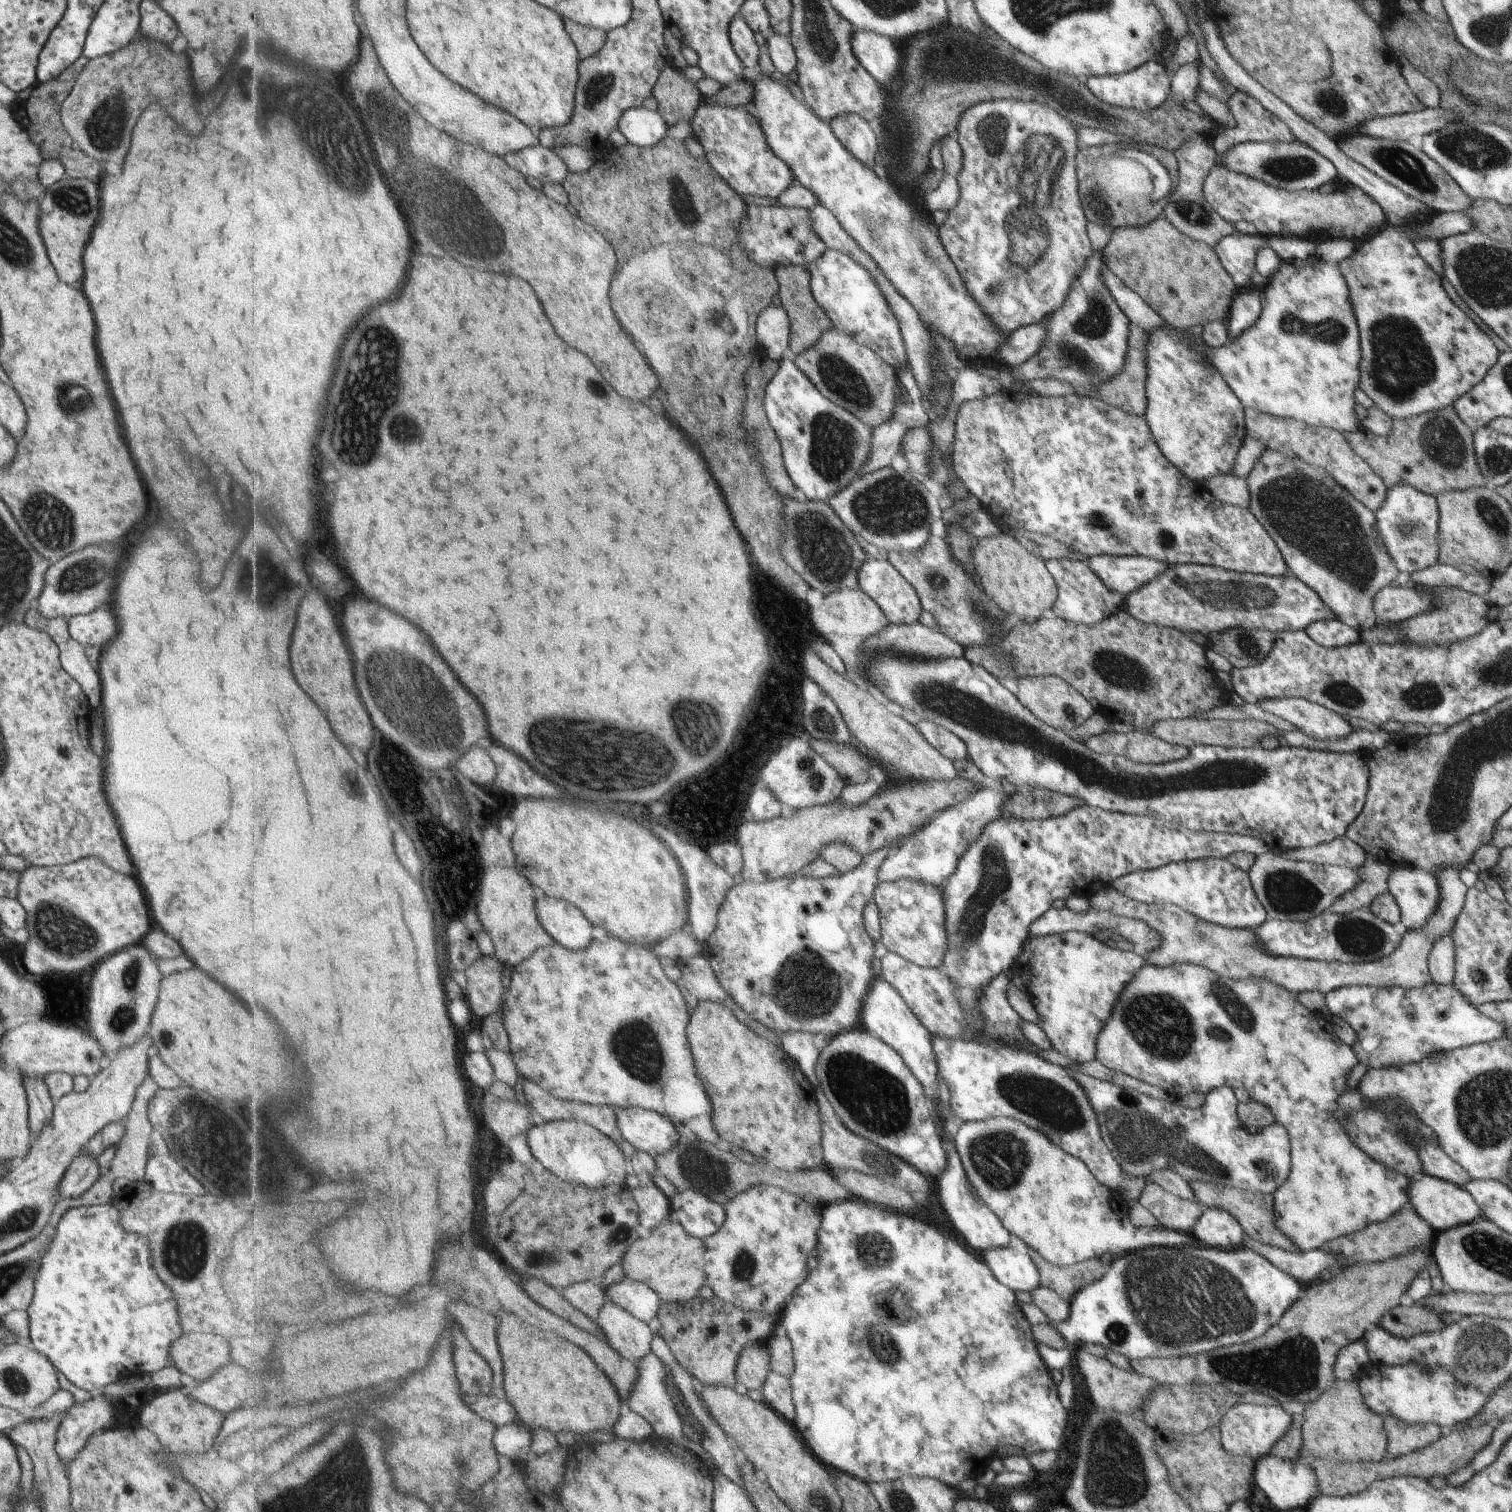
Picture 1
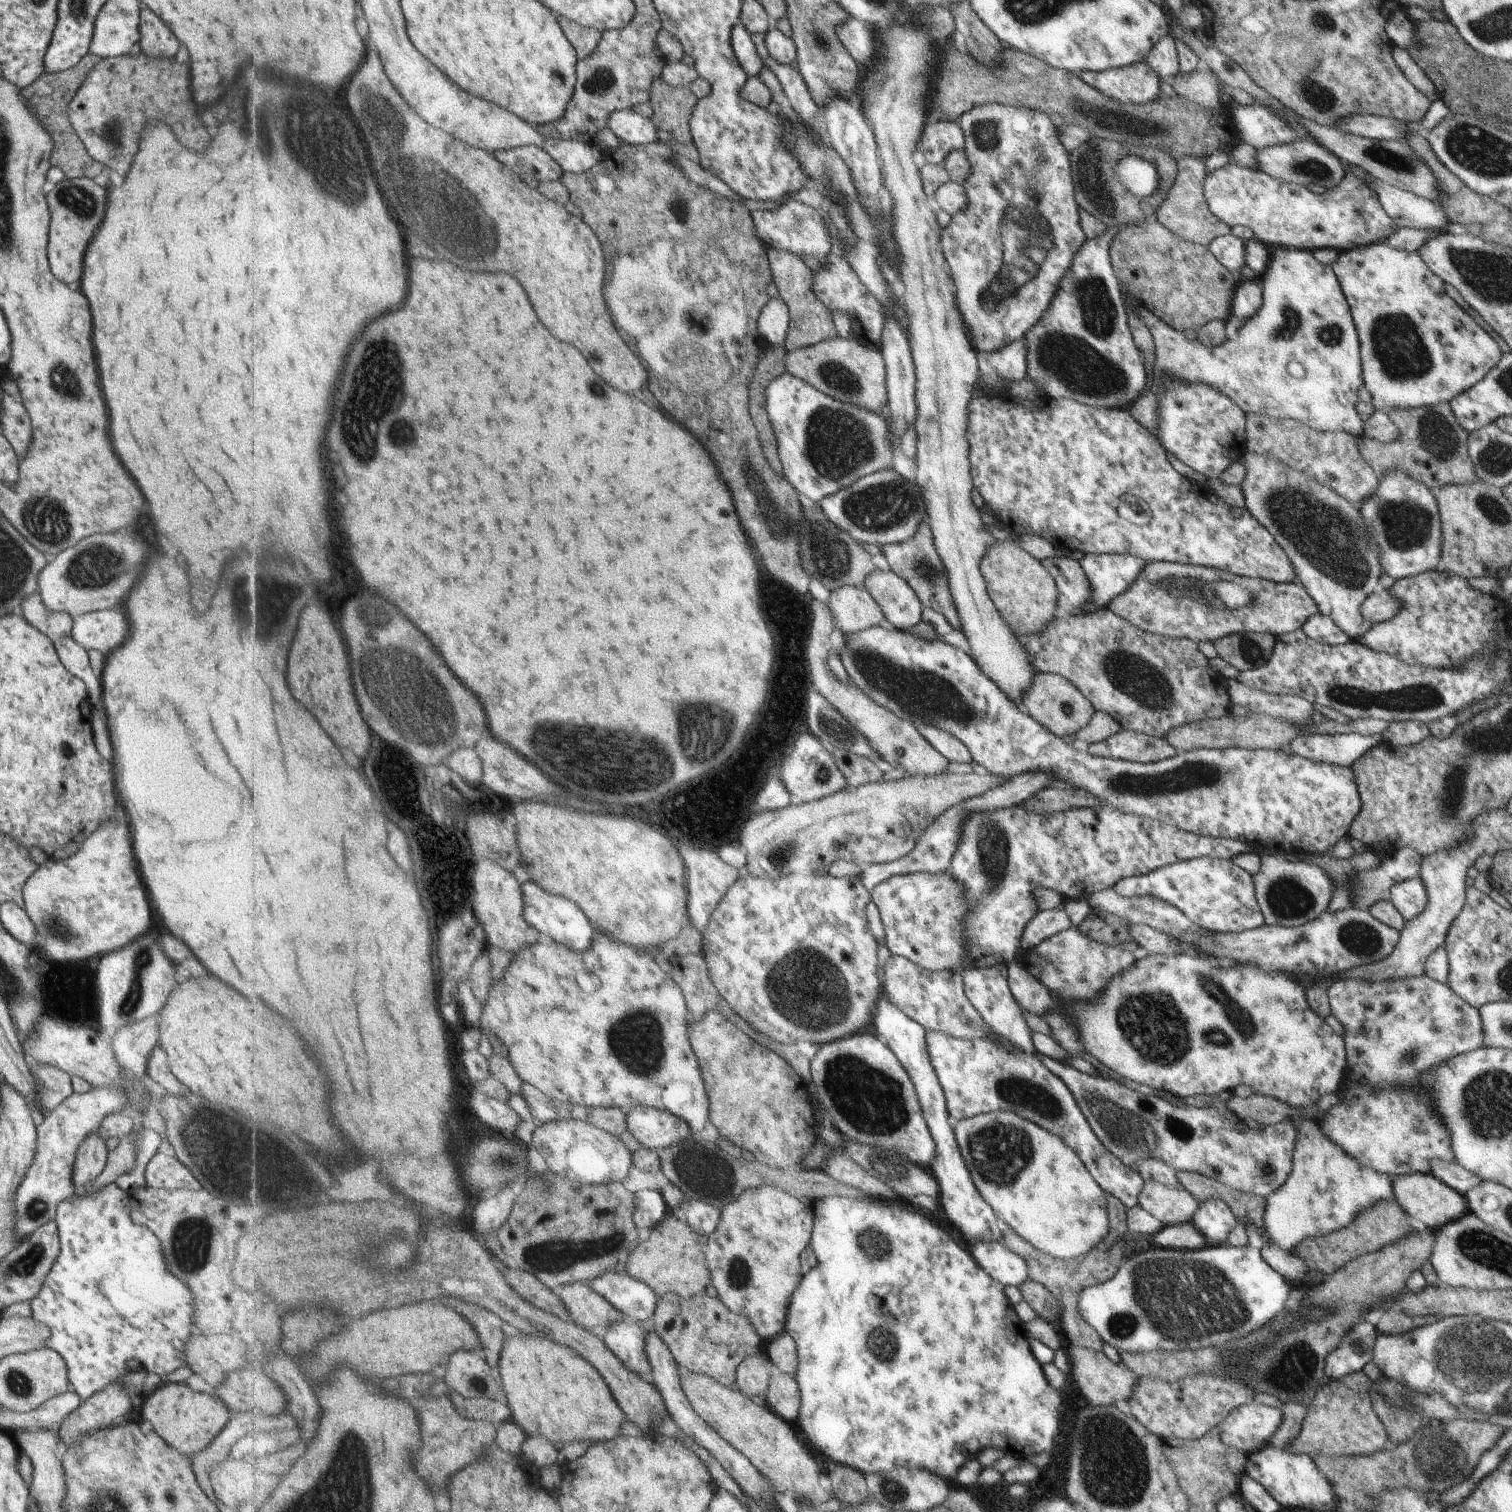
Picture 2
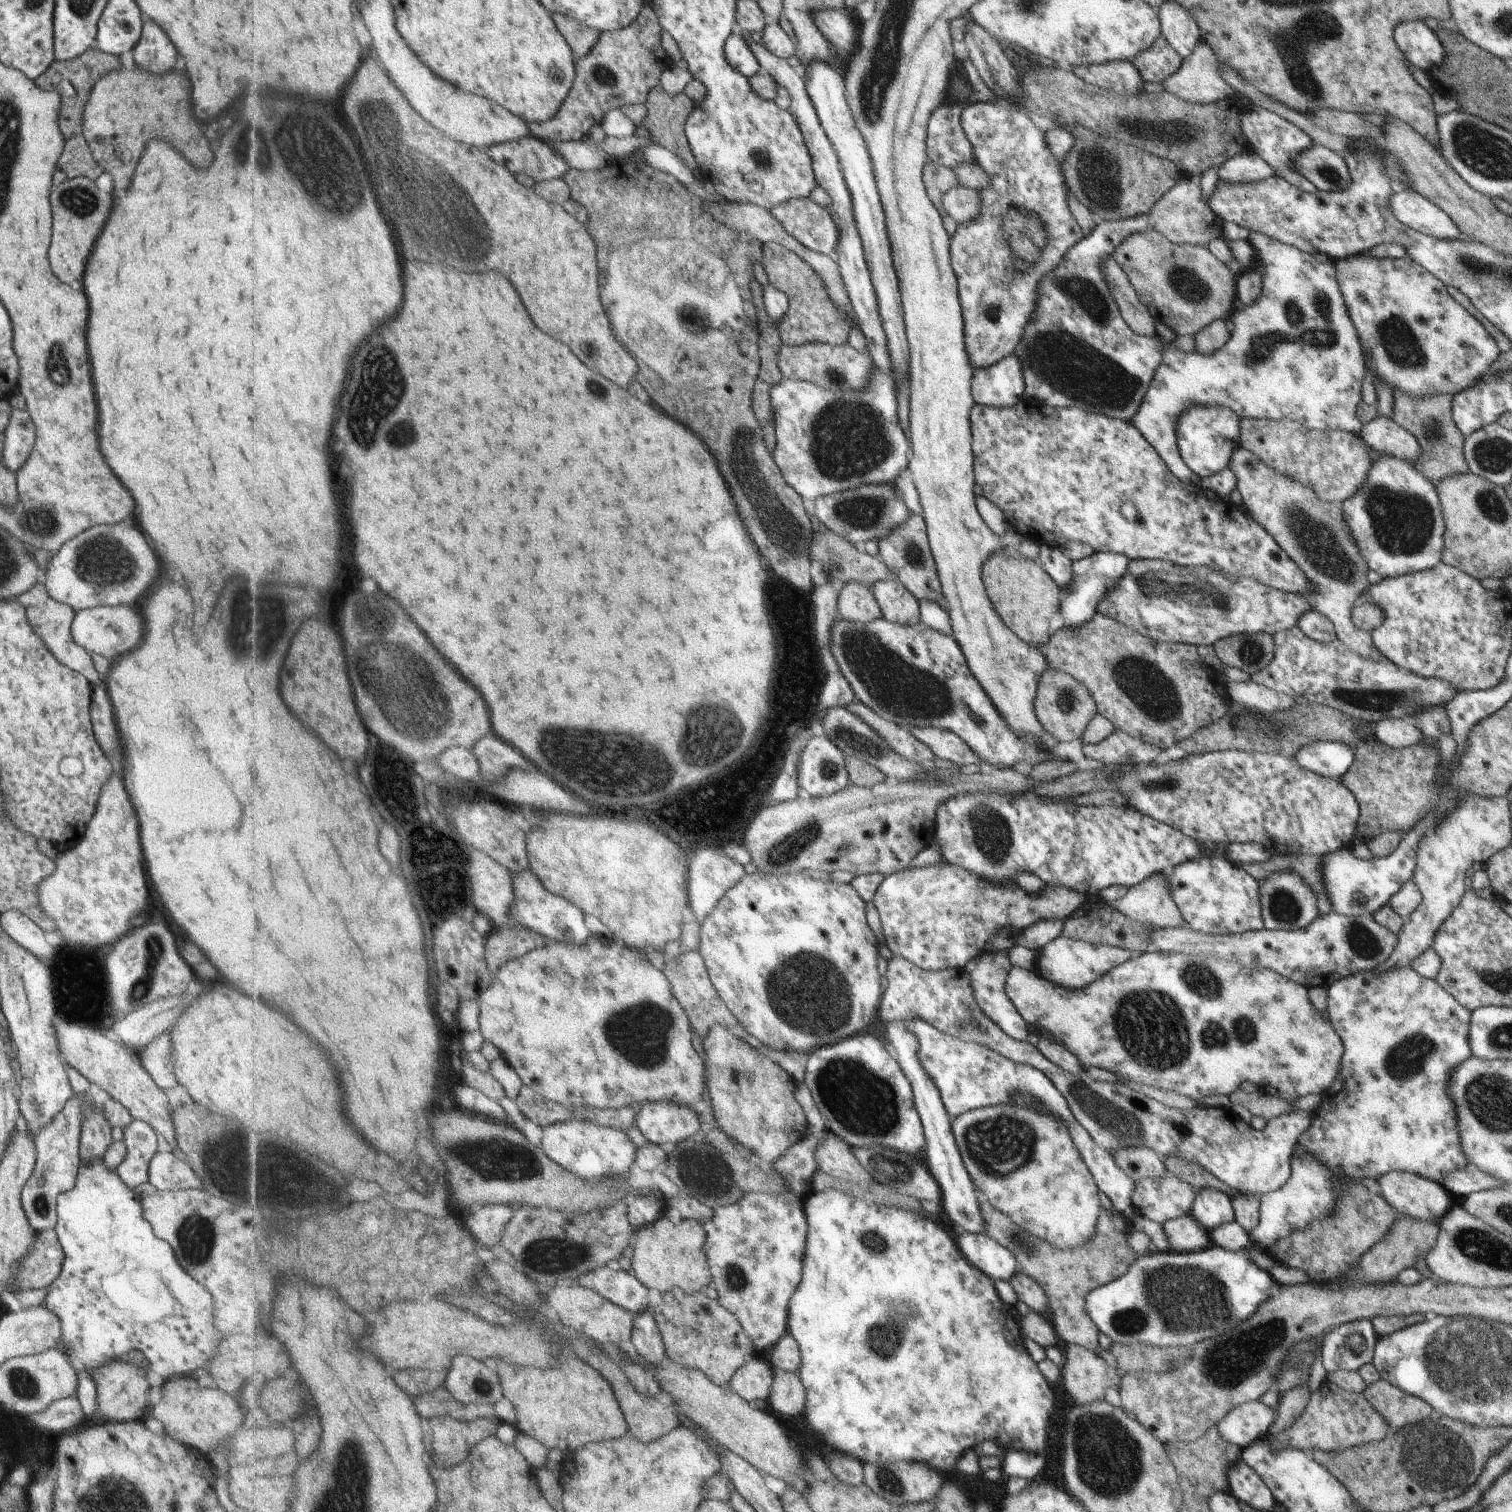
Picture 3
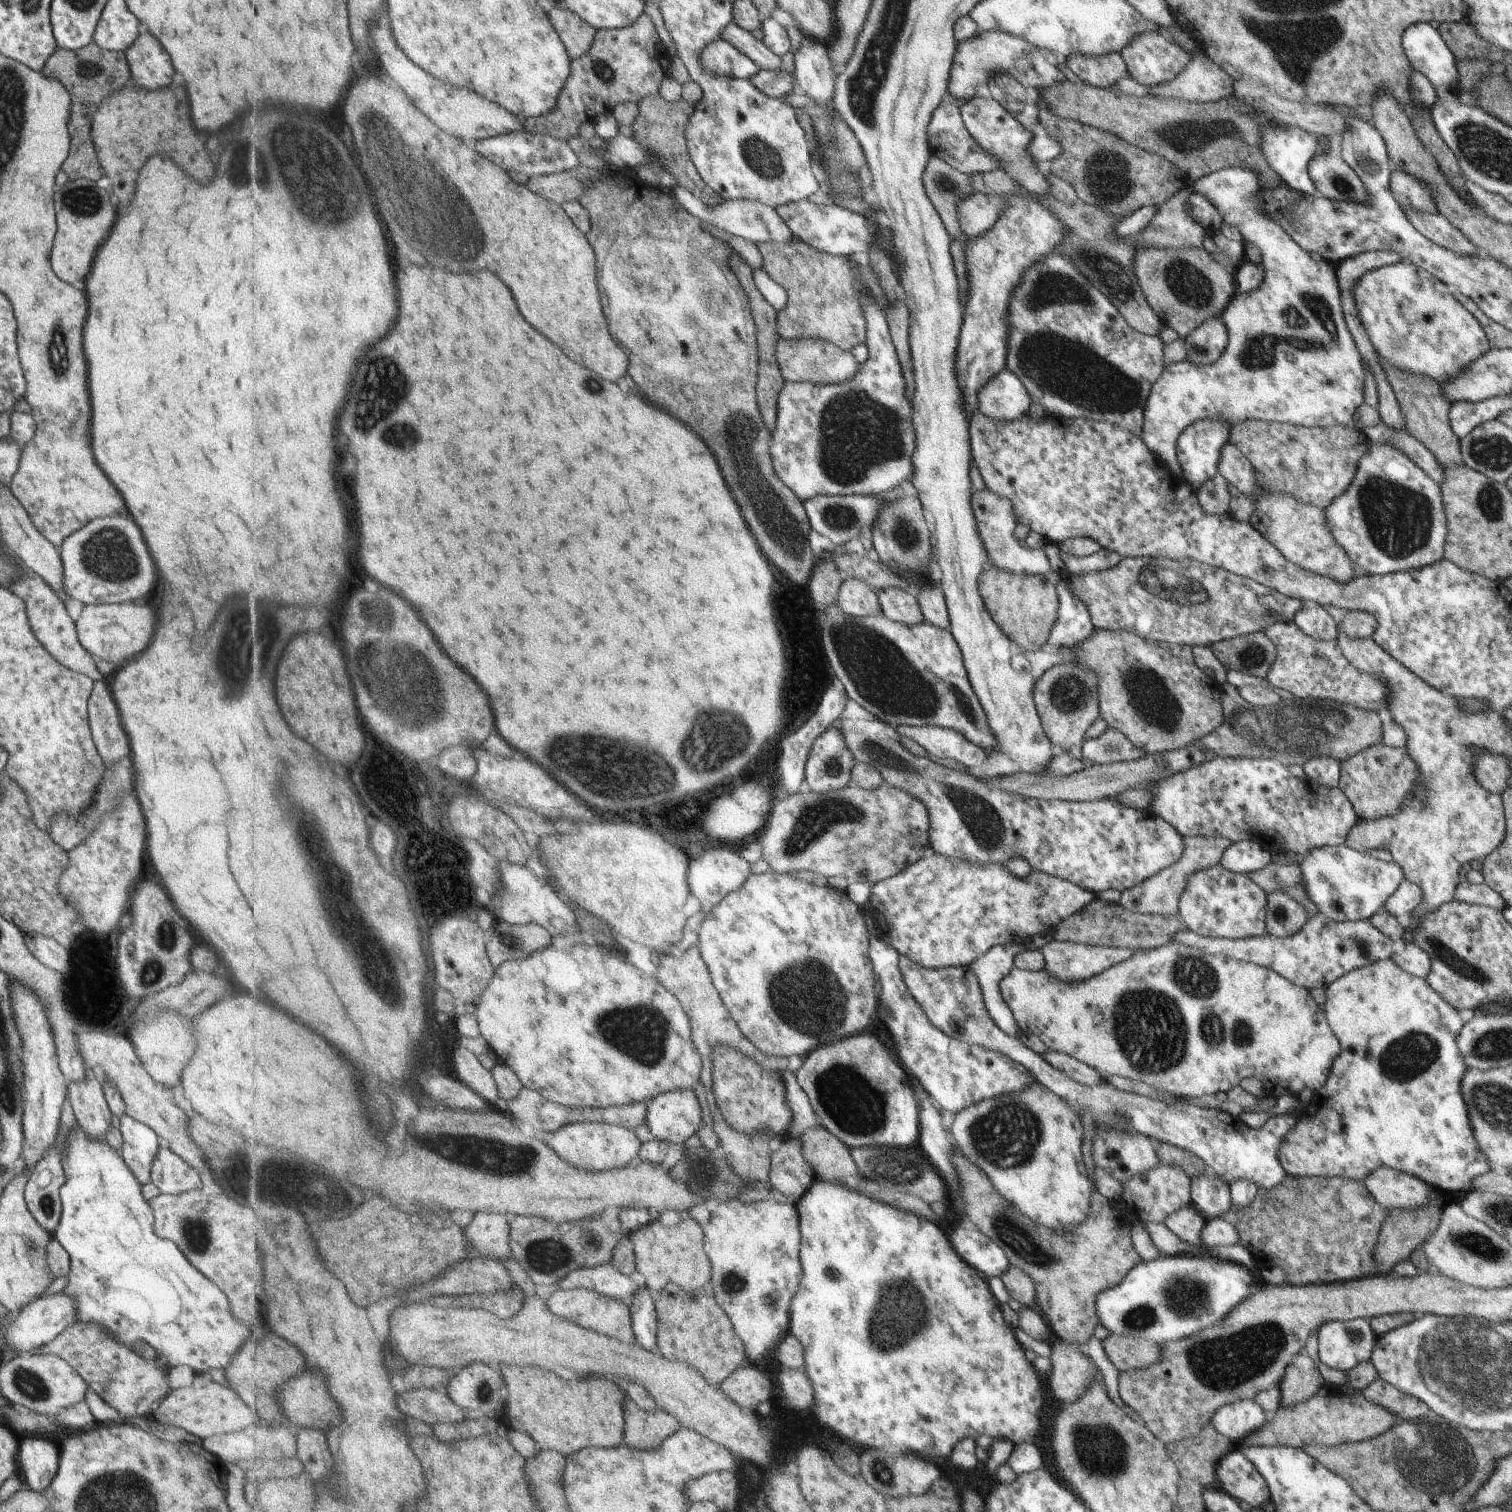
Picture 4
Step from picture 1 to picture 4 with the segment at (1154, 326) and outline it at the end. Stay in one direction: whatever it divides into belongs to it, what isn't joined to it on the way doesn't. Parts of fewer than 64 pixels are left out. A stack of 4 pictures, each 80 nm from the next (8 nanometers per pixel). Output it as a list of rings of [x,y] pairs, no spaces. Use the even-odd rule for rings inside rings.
[[[1227,166],[1225,170],[1217,170],[1216,174],[1209,174],[1209,177],[1188,182],[1188,186],[1192,193],[1197,192],[1197,194],[1205,196],[1209,204],[1221,216],[1222,222],[1231,224],[1231,226],[1235,226],[1239,230],[1239,234],[1241,234],[1244,242],[1252,244],[1259,250],[1264,279],[1260,288],[1253,290],[1252,293],[1243,294],[1243,292],[1238,291],[1237,296],[1233,298],[1228,309],[1225,310],[1224,314],[1221,314],[1221,318],[1225,318],[1224,326],[1229,326],[1229,350],[1224,350],[1224,353],[1220,355],[1220,358],[1217,358],[1216,362],[1211,362],[1211,364],[1193,364],[1189,360],[1183,360],[1181,362],[1170,362],[1165,366],[1164,373],[1161,374],[1160,378],[1157,378],[1156,383],[1152,386],[1152,394],[1148,396],[1148,405],[1145,406],[1145,422],[1141,426],[1141,434],[1138,435],[1147,447],[1147,450],[1156,455],[1173,475],[1181,478],[1181,467],[1179,466],[1179,462],[1177,462],[1176,452],[1179,437],[1193,422],[1203,420],[1203,418],[1205,420],[1213,418],[1217,422],[1221,422],[1224,419],[1225,422],[1229,422],[1231,427],[1246,419],[1256,419],[1266,422],[1285,422],[1294,426],[1303,426],[1304,428],[1348,426],[1355,429],[1356,427],[1353,426],[1354,414],[1359,408],[1359,404],[1363,402],[1363,366],[1361,366],[1361,358],[1359,358],[1360,352],[1357,352],[1359,348],[1355,348],[1355,344],[1351,340],[1352,334],[1347,332],[1347,324],[1343,322],[1344,310],[1343,306],[1339,306],[1339,290],[1337,290],[1337,280],[1335,280],[1333,268],[1329,264],[1325,264],[1325,259],[1313,260],[1308,252],[1301,250],[1295,242],[1292,242],[1292,239],[1275,222],[1271,222],[1271,220],[1268,220],[1259,212],[1259,206],[1257,206],[1257,200],[1255,200],[1255,192],[1259,188],[1255,172],[1251,172],[1251,170],[1243,168],[1243,166]]]

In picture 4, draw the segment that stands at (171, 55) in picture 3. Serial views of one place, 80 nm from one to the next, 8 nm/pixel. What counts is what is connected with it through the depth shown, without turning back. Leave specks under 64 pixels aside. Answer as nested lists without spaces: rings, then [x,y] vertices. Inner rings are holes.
[[[141,30],[124,54],[132,84],[151,91],[171,84],[171,62],[163,48],[147,32]]]

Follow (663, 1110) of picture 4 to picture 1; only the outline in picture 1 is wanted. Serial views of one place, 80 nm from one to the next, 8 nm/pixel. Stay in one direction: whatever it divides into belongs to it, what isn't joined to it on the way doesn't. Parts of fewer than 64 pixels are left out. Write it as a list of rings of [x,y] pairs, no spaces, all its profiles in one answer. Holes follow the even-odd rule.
[[[639,1107],[617,1109],[617,1124],[623,1138],[635,1151],[657,1156],[671,1150],[681,1141],[671,1118]]]

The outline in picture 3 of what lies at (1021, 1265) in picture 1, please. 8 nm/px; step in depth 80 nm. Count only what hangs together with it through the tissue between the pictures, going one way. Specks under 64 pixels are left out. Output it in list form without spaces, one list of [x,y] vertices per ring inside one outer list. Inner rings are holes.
[[[956,1232],[957,1248],[969,1264],[975,1266],[991,1280],[1009,1282],[1015,1278],[1017,1262],[1012,1252],[981,1234]]]

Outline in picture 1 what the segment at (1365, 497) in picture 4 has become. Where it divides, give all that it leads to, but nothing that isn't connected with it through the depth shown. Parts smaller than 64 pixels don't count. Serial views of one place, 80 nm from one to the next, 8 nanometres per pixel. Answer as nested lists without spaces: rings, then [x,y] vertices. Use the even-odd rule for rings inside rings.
[[[1395,484],[1393,488],[1387,488],[1387,496],[1383,505],[1372,514],[1376,516],[1374,530],[1379,538],[1383,538],[1387,550],[1393,558],[1393,566],[1399,570],[1403,578],[1433,566],[1437,558],[1437,506],[1432,496],[1419,492],[1407,484]]]

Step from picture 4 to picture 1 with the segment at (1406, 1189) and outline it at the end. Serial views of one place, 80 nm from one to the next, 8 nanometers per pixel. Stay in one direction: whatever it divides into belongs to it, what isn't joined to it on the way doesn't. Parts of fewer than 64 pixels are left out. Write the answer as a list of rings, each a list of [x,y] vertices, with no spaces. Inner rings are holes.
[[[1423,1172],[1411,1179],[1407,1186],[1409,1194],[1409,1206],[1413,1208],[1423,1218],[1433,1230],[1449,1230],[1467,1222],[1475,1222],[1475,1218],[1483,1218],[1481,1206],[1477,1200],[1466,1192],[1462,1187],[1455,1184],[1444,1182],[1439,1178],[1425,1175]]]

